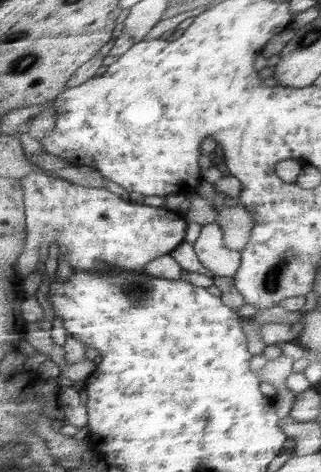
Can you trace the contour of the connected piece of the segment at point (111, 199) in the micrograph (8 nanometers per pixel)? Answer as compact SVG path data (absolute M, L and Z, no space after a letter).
M33 170L25 177L21 177L21 185L25 191L26 202L26 244L23 253L16 264L16 270L23 275L29 274L35 268L40 268L41 245L47 241L50 246L55 240L59 247L59 259L68 259L74 272L87 270L101 274L115 274L122 271L141 272L157 257L173 253L187 237L189 222L183 215L162 207L149 207L137 205L129 200L123 201L119 194L115 194L105 187L79 187L71 181L61 177L52 177L49 171Z

